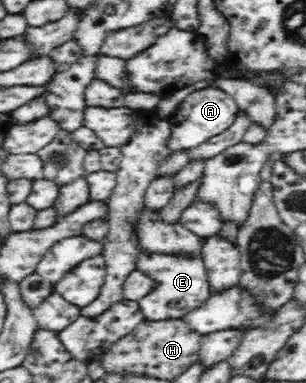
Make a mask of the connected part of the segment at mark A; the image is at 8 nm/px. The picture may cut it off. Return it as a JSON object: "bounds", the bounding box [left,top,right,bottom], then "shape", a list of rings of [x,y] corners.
{"bounds":[168,87,239,151],"shape":[[[209,87],[195,90],[179,104],[170,117],[171,135],[168,146],[171,151],[189,151],[198,145],[205,143],[212,136],[222,134],[236,121],[239,114],[236,101],[220,88]]]}

